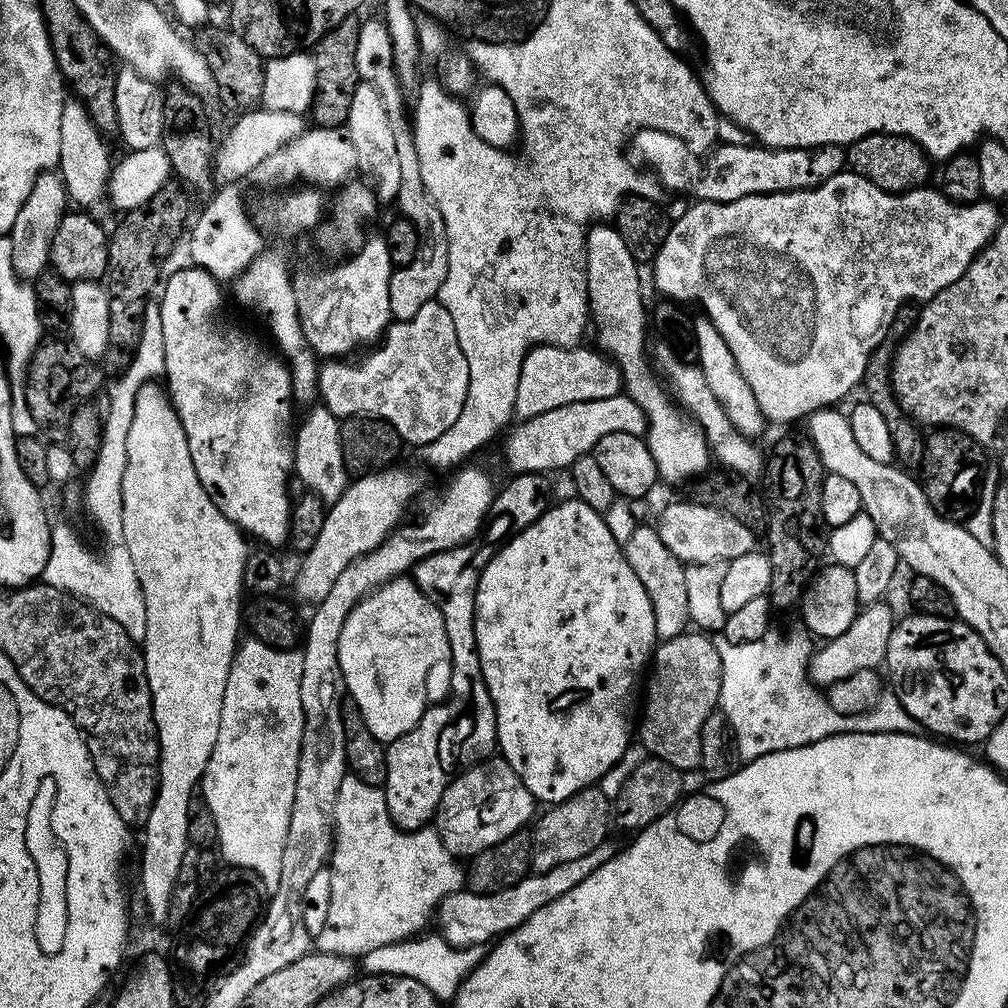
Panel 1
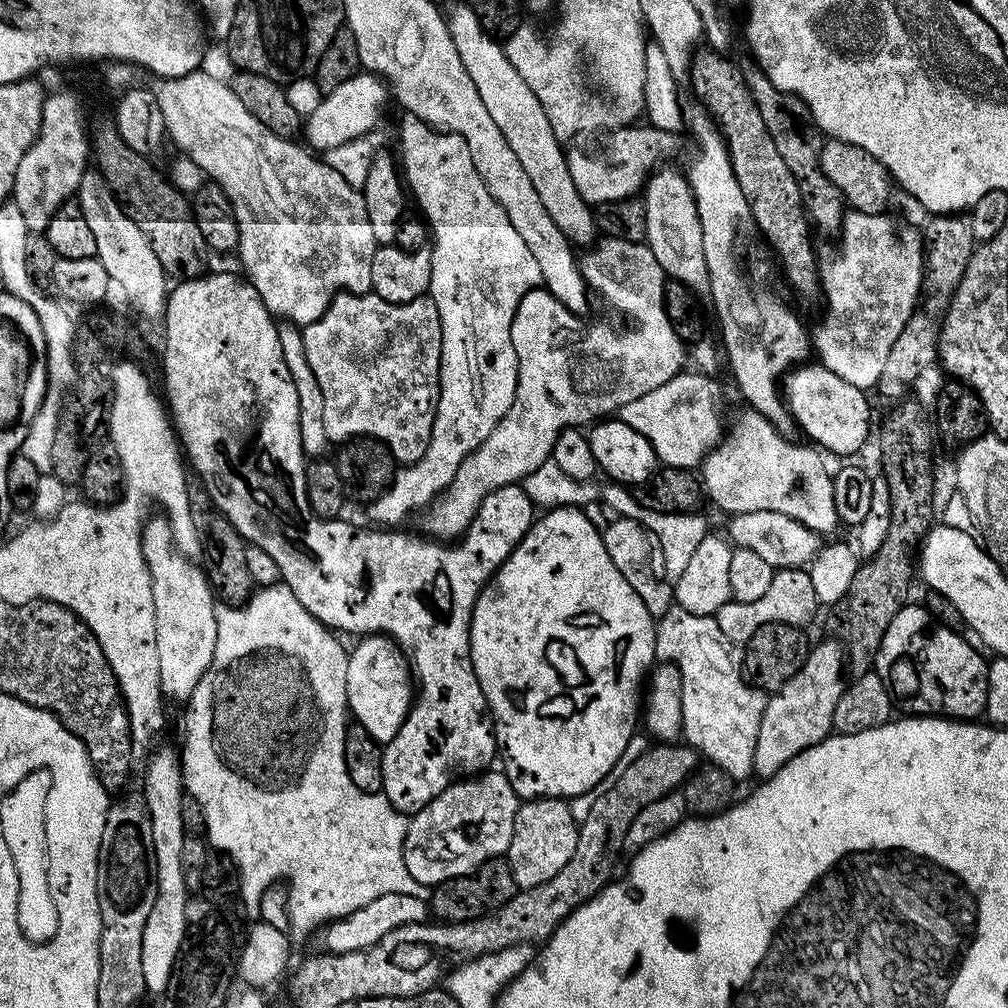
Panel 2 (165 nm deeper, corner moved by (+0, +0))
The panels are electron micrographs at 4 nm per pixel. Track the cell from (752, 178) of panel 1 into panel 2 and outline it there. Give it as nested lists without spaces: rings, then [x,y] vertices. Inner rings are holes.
[[[651,126],[640,127],[615,129],[611,133],[612,141],[608,144],[608,156],[596,158],[578,146],[567,149],[565,157],[574,186],[590,206],[605,204],[608,201],[633,199],[643,189],[654,169],[663,165],[667,156],[675,154],[677,133],[658,130]]]

